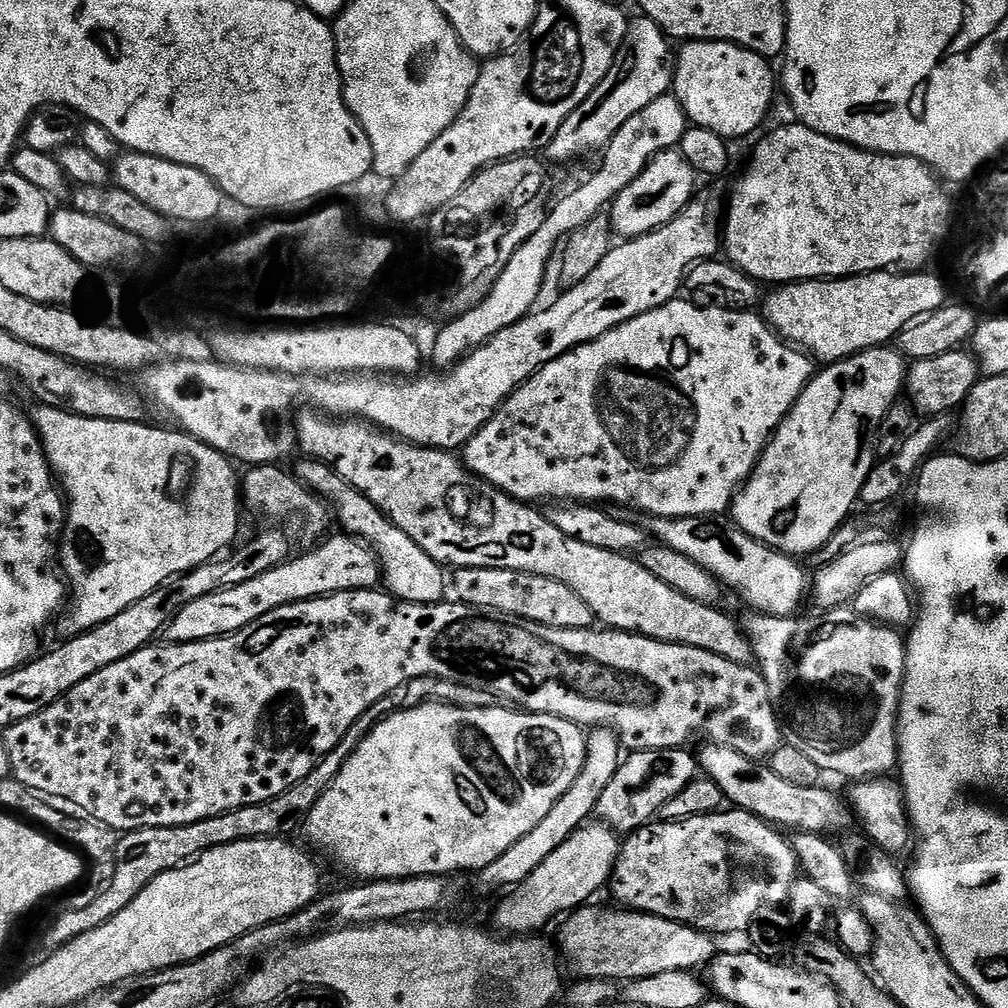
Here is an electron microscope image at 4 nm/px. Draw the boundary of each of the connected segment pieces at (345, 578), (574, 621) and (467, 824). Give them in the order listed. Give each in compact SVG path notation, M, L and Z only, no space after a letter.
M329 535L323 543L316 546L321 548L316 548L305 556L297 555L266 574L258 574L258 578L250 578L250 582L223 588L220 592L206 594L206 598L198 598L198 602L190 602L190 606L182 606L182 610L168 623L167 643L189 644L199 640L215 640L218 636L228 636L242 630L250 626L250 622L270 614L270 610L278 610L287 604L313 600L319 596L333 596L336 592L376 588L382 580L376 555L357 537L339 535Z
M457 568L450 584L456 587L455 599L472 608L486 608L490 612L505 612L530 622L551 628L592 628L594 617L590 606L562 582L545 576L535 576L518 570L497 568Z
M423 704L417 708L405 708L402 712L393 712L384 720L378 721L358 742L354 754L346 758L338 778L330 782L330 786L314 802L310 814L304 820L302 833L313 844L311 847L317 853L325 852L328 856L336 859L336 864L344 872L349 872L360 882L369 880L405 880L411 876L447 876L451 877L452 872L469 872L475 874L480 872L494 858L502 858L518 838L530 834L546 814L570 790L574 778L584 765L584 759L588 757L588 742L581 725L571 724L557 716L538 716L535 712L513 710L508 706L497 706L495 708L455 708L449 704Z

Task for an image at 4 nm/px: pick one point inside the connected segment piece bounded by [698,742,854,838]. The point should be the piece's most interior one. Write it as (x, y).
(749, 786)

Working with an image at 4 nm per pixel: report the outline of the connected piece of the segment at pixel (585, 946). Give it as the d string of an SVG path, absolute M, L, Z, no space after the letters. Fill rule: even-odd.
M581 906L563 921L560 928L560 952L564 960L583 979L611 980L613 982L631 982L650 978L654 974L667 972L686 972L696 970L696 967L707 965L713 956L717 955L718 948L712 945L713 937L698 928L690 928L686 924L679 924L661 916L650 916L646 912L631 910L616 910L610 912L606 908L592 908Z

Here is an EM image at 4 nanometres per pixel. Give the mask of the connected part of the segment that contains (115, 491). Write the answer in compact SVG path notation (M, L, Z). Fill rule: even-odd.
M36 406L36 409L30 412L30 419L40 435L44 457L48 459L48 464L66 497L66 519L58 545L58 564L70 589L71 599L67 601L58 620L61 637L76 636L79 632L97 628L102 622L110 622L114 614L122 614L126 606L142 602L142 598L146 598L146 594L154 594L158 586L184 572L208 564L237 543L240 508L242 509L242 484L238 479L238 472L236 476L232 469L233 461L209 444L203 444L201 440L194 439L183 430L167 432L164 428L151 428L148 422L135 424L86 418L66 412L63 408ZM193 443L194 456L198 460L198 482L190 500L188 518L188 514L180 506L166 500L164 482L174 450L186 448Z

